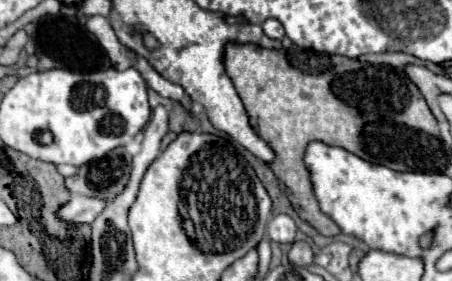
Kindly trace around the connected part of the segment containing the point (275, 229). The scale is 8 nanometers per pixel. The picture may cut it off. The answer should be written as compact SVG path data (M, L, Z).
M274 215L268 223L268 237L280 245L294 243L296 231L296 223L288 215Z

